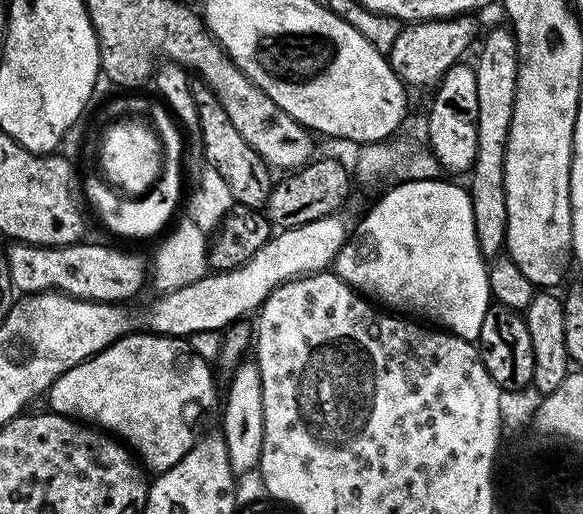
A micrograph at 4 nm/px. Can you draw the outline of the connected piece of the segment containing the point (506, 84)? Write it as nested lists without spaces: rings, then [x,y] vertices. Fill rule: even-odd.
[[[504,28],[493,29],[486,35],[481,54],[475,60],[475,88],[479,94],[479,147],[475,151],[475,163],[467,188],[473,204],[479,251],[486,259],[502,256],[507,235],[505,156],[517,94],[517,39],[513,36],[512,28]]]

